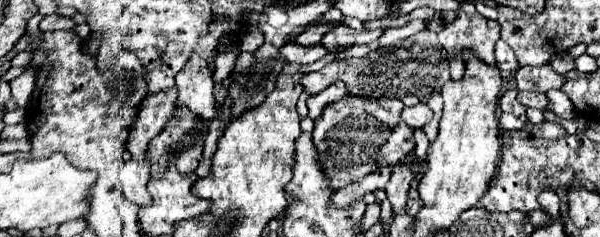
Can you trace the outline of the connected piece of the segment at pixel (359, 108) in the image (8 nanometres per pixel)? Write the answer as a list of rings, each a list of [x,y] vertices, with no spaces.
[[[349,94],[325,106],[321,118],[315,120],[313,144],[317,148],[317,158],[325,164],[325,176],[329,176],[329,186],[333,190],[363,180],[377,168],[391,166],[391,162],[399,162],[415,148],[413,128],[401,120],[401,110],[403,102],[397,98],[385,98],[385,106],[381,106],[379,100],[361,100]]]

